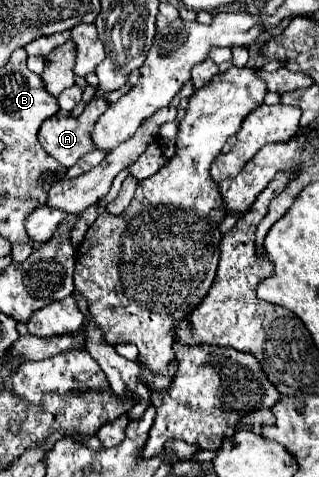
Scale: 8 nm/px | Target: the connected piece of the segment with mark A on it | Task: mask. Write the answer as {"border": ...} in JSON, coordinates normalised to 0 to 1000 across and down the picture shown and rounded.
{"border":[[[292,205],[245,245],[223,243],[216,233],[185,229],[185,233],[179,233],[166,245],[154,245],[154,249],[129,262],[129,270],[122,270],[122,300],[129,300],[129,308],[135,308],[160,329],[172,329],[191,346],[223,350],[223,346],[241,342],[266,321],[279,321],[279,317],[298,312],[285,281],[304,249],[329,237],[335,224],[342,224],[342,216],[335,216],[329,208]]]}

